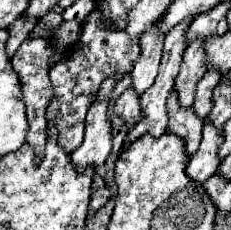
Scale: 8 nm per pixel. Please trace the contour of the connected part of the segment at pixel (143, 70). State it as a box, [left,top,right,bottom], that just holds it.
[132,26,164,96]

